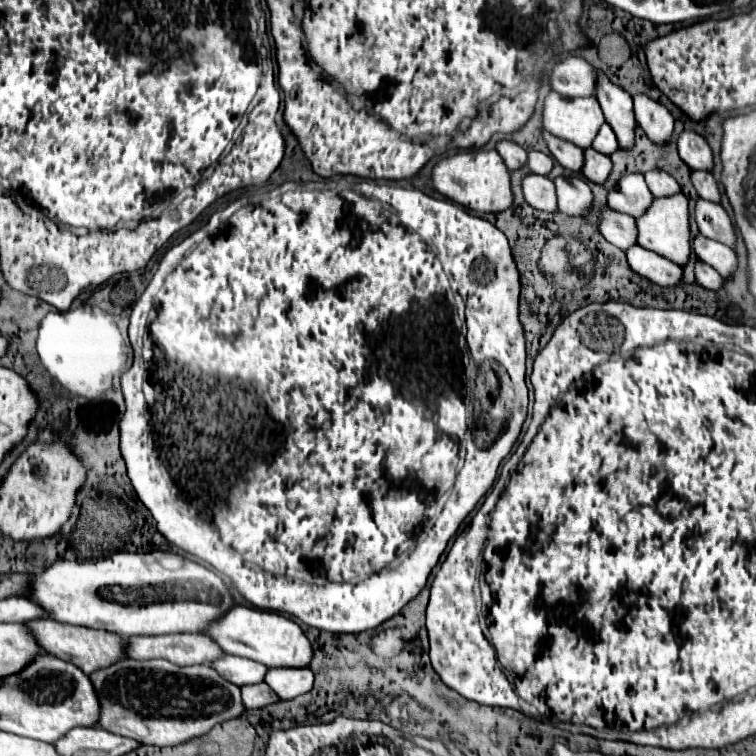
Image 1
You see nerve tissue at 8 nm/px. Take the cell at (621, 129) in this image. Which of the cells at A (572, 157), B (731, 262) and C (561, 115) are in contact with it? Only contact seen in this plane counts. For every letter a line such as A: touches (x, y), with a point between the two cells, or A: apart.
A: apart
B: apart
C: touches (601, 108)

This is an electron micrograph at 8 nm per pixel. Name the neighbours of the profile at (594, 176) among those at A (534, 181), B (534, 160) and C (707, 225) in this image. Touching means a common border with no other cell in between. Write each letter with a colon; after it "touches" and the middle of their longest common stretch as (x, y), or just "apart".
A: apart
B: apart
C: apart

